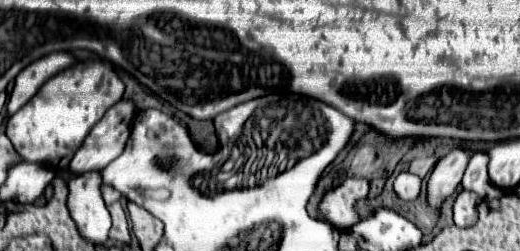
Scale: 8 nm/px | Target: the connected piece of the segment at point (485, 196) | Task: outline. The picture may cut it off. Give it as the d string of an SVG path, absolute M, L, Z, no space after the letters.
M475 153L469 161L469 167L463 175L463 189L473 191L482 200L492 200L501 196L502 190L489 181L487 175L487 155L485 153Z

